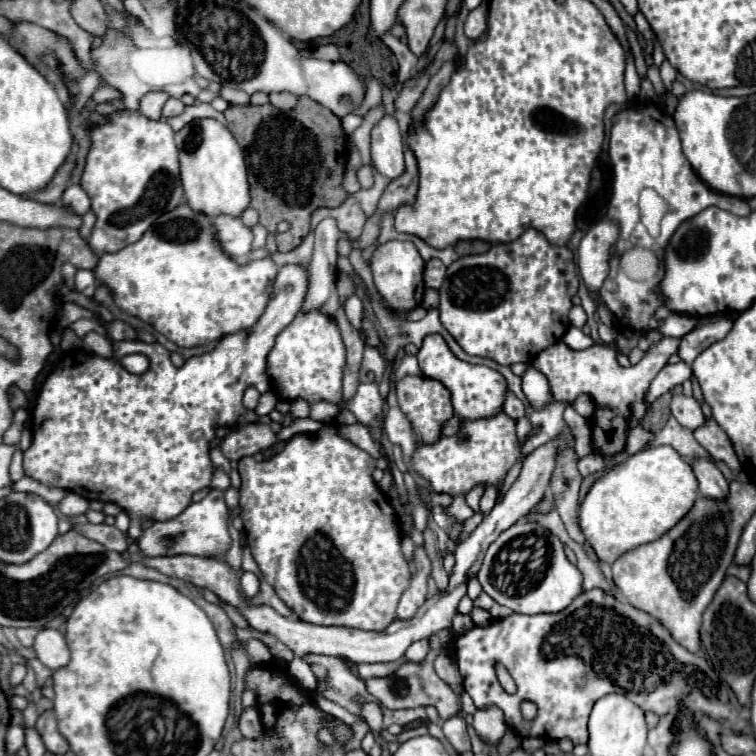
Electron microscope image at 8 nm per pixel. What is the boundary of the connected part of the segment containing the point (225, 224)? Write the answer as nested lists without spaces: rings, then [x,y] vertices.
[[[224,214],[216,216],[214,230],[216,230],[216,240],[220,242],[224,254],[228,254],[230,258],[236,258],[238,262],[250,254],[252,230],[246,228],[240,218],[224,216]]]

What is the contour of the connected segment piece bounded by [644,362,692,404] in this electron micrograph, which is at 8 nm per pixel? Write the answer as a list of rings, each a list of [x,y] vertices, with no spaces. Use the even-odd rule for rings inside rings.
[[[678,362],[678,364],[666,364],[658,376],[652,380],[650,384],[650,390],[644,398],[644,402],[654,402],[656,398],[660,398],[664,392],[672,390],[676,384],[682,384],[686,380],[690,380],[692,376],[692,366],[686,364],[686,362]]]

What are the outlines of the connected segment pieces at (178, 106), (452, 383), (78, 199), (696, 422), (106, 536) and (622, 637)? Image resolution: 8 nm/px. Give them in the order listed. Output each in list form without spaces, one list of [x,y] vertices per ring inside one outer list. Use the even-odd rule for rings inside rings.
[[[168,98],[168,102],[166,102],[166,104],[164,104],[164,108],[162,108],[162,116],[164,116],[164,118],[172,118],[172,116],[178,116],[178,114],[182,114],[182,110],[184,110],[184,104],[182,104],[182,100]]]
[[[440,334],[426,336],[422,342],[422,348],[418,350],[416,356],[420,362],[422,374],[442,382],[450,390],[454,412],[462,420],[492,418],[492,414],[502,412],[502,406],[504,406],[504,400],[508,394],[508,384],[506,384],[506,378],[498,370],[492,370],[488,366],[474,366],[474,364],[468,364],[468,362],[456,358]]]
[[[70,184],[62,194],[62,204],[70,206],[76,214],[86,214],[90,210],[90,198],[80,184]]]
[[[672,396],[672,404],[670,404],[672,416],[688,430],[696,430],[700,426],[704,426],[706,418],[702,414],[700,404],[694,398],[686,398],[686,396]]]
[[[82,524],[82,526],[74,526],[74,528],[80,534],[88,536],[90,540],[96,540],[96,542],[104,544],[108,550],[116,550],[116,552],[126,552],[128,550],[128,538],[116,526],[108,526],[108,524]]]
[[[588,590],[582,592],[568,608],[556,614],[512,614],[502,620],[494,620],[490,626],[474,626],[466,634],[454,638],[452,642],[454,658],[458,658],[458,668],[464,678],[464,690],[470,694],[478,708],[496,704],[502,708],[506,716],[508,728],[512,728],[522,738],[570,738],[572,744],[586,744],[588,742],[588,716],[594,702],[606,694],[624,694],[644,712],[654,712],[658,716],[668,714],[672,708],[680,708],[684,712],[702,712],[708,714],[712,720],[720,722],[722,728],[732,732],[742,732],[746,728],[746,720],[736,720],[738,712],[730,704],[728,692],[722,690],[720,678],[716,676],[710,662],[698,654],[688,652],[680,644],[676,644],[668,630],[648,616],[632,608],[630,604],[620,602],[612,594],[604,590]],[[500,662],[510,676],[514,678],[518,690],[508,694],[496,678],[494,664]],[[528,698],[538,704],[536,720],[526,722],[520,714],[520,702]]]

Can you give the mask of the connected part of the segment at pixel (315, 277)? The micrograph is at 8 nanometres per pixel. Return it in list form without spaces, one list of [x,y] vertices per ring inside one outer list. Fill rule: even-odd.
[[[332,218],[322,220],[316,230],[314,256],[308,268],[308,294],[304,298],[302,312],[320,310],[322,314],[334,314],[338,310],[338,294],[336,294],[336,242],[340,238],[340,230]]]

